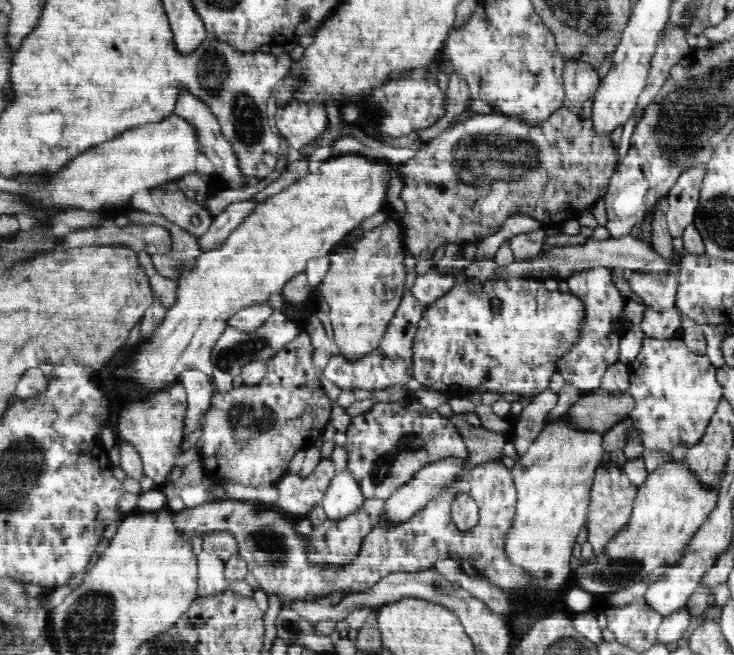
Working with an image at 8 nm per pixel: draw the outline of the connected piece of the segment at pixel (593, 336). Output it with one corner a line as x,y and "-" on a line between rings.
596,267
576,272
566,279
569,292
584,301
587,318
582,324
580,340
557,362
556,372
564,377
566,384
575,385
582,394
587,394
592,389
598,390
606,368
619,361
620,337
633,328
623,316
627,298
612,283
610,273
605,267

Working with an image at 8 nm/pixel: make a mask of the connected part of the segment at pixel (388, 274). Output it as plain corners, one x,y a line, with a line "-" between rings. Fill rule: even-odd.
389,218
384,224
365,230
352,247
340,245
330,253
330,270
316,286
314,300
324,300
330,316
336,355
353,361
380,346
380,341
395,316
406,291
404,264
405,238
402,226

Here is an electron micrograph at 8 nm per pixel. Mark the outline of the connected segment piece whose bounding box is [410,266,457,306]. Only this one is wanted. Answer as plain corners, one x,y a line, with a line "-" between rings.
435,266
430,272
418,275
418,278
413,282
410,293
423,306
436,302
436,300
442,298
454,286
456,273
441,273

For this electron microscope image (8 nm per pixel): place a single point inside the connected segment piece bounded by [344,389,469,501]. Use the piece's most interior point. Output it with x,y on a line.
388,444

